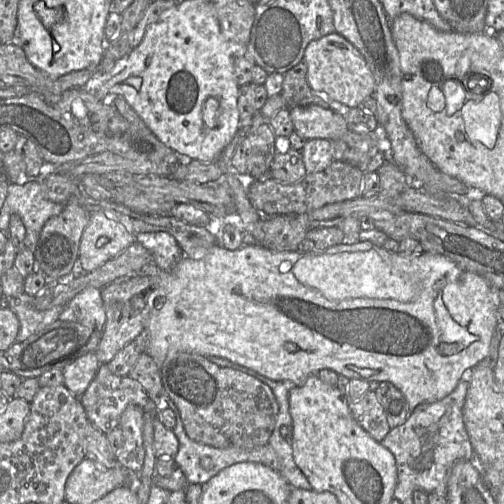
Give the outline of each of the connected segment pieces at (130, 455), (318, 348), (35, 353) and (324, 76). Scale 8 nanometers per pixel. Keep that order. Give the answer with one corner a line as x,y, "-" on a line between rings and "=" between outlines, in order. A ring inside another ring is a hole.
135,404
127,406
119,421
123,446
116,459
120,466
132,472
139,472
144,464
143,426
144,410
=
369,241
356,242
354,244
341,243
323,250
310,252
301,252
299,250
275,251
265,248
259,244
253,243
244,244
242,247
236,250
228,250
220,244
216,244
212,248
210,248
202,257
198,259
192,259
187,256
183,256
171,270
162,270
155,263
151,263
141,268
137,275
148,276
150,279
150,290
143,298
143,300
145,301
145,306
146,304
149,305
148,318
146,319
145,324
145,330
148,333
148,346
146,354
152,357
158,368
162,366
168,354
176,354
178,352
191,352
205,357
215,356
224,358
247,369
254,370
258,374
265,376
270,380
289,381
293,383
295,386
303,386
309,376
317,374
322,369
329,369
333,370
338,375
343,375
347,377
350,380
358,379
369,382
371,385
375,385
376,383
380,382
392,383
404,395
408,404
409,412
414,410
415,407
420,404
438,401
447,396
449,393
451,393
458,385
458,382
462,378
464,378
472,370
472,368
474,368
480,361
487,357
490,351
490,343
494,334
494,330
496,329
497,324
499,322
499,306
497,305
497,297
495,291
500,290
494,290
487,282
487,280
484,279
482,276
461,269
455,262
453,262
452,260
443,255
422,252
420,255
416,257
405,257
399,253
388,252
387,250
385,250
383,246
376,246
-
300,259
301,259
301,280
299,282
294,275
293,267
295,263
=
57,320
22,342
13,343
3,355
6,360
5,371
15,373
22,379
39,378
53,369
63,369
77,358
89,352
96,352
102,337
102,330
94,330
77,322
=
336,32
312,40
305,49
303,62
307,66
308,85
329,102
351,109
361,107
366,98
373,96
375,80
365,60
349,41

